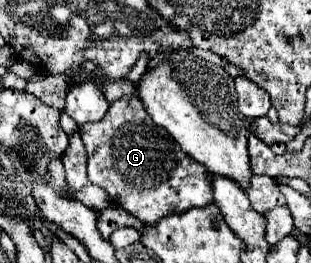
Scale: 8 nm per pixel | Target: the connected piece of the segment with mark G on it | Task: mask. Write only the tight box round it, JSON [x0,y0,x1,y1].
[80,96,212,224]

